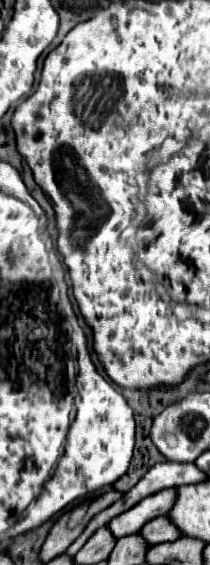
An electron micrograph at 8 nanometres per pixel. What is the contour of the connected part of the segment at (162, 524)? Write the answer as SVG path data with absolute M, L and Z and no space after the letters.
M156 517L152 521L148 521L142 529L140 535L144 537L144 541L148 545L158 545L158 543L166 543L166 541L174 541L180 537L178 529L174 529L174 525L170 525L168 517Z

